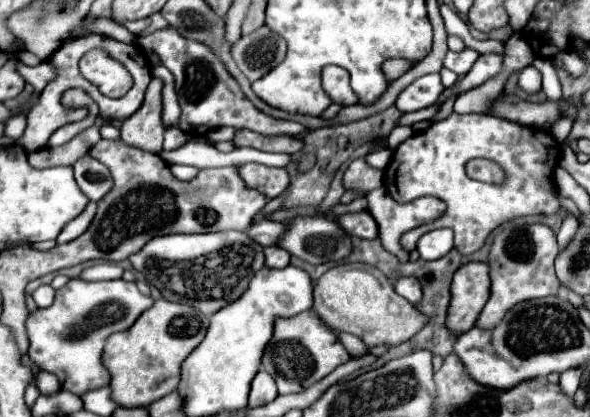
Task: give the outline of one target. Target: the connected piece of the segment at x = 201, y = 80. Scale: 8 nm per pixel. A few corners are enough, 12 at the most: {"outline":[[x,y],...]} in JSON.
{"outline":[[167,27],[139,39],[175,77],[187,135],[223,125],[299,135],[261,113],[203,43]]}

